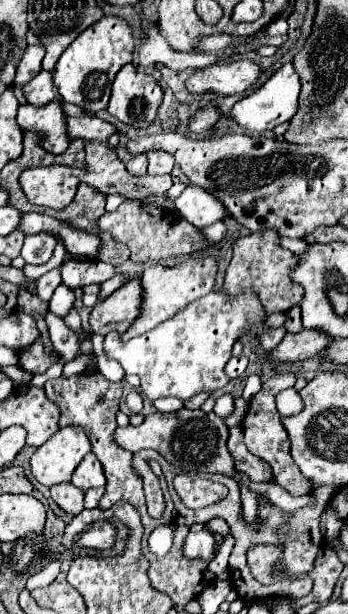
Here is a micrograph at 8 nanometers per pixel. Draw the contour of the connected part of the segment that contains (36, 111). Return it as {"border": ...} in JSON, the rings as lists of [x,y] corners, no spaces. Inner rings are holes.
{"border":[[[63,100],[49,102],[47,106],[19,106],[17,124],[23,130],[43,132],[43,148],[53,154],[61,154],[67,150],[71,138],[67,138],[67,114],[63,112]]]}

